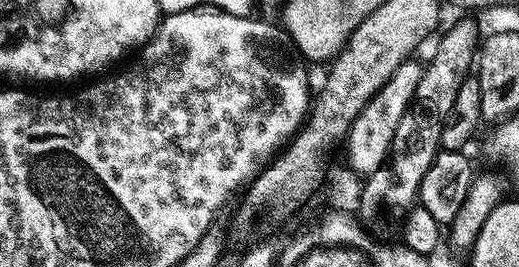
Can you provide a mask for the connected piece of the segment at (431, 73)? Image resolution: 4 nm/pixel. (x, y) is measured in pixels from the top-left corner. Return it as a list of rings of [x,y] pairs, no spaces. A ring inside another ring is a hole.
[[[462,16],[458,23],[447,32],[430,63],[426,62],[419,82],[416,102],[434,114],[413,114],[407,112],[396,128],[392,145],[393,154],[398,157],[398,178],[402,178],[402,186],[394,186],[398,194],[410,194],[410,190],[418,190],[432,164],[432,160],[440,152],[442,145],[443,116],[449,114],[452,100],[456,100],[456,92],[460,84],[471,73],[476,51],[480,46],[480,33],[473,17]]]

